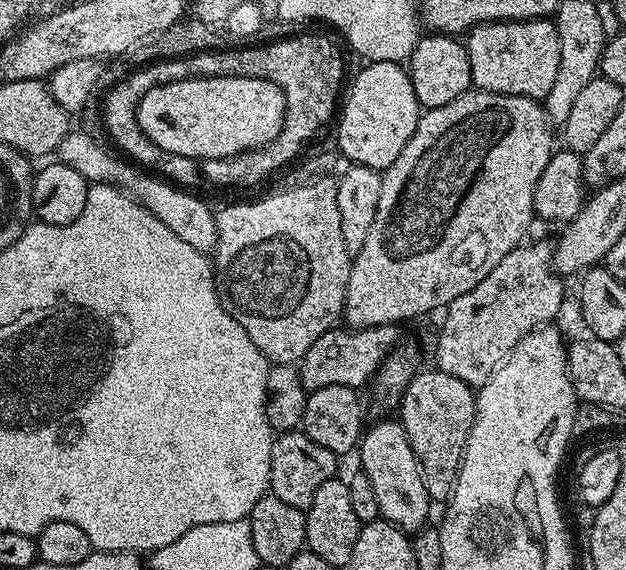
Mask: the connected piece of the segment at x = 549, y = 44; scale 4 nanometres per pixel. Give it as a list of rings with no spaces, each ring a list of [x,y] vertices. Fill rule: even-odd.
[[[550,18],[491,20],[475,24],[465,33],[464,43],[472,66],[473,87],[483,92],[527,96],[530,100],[542,102],[562,69],[560,38],[555,21]]]

